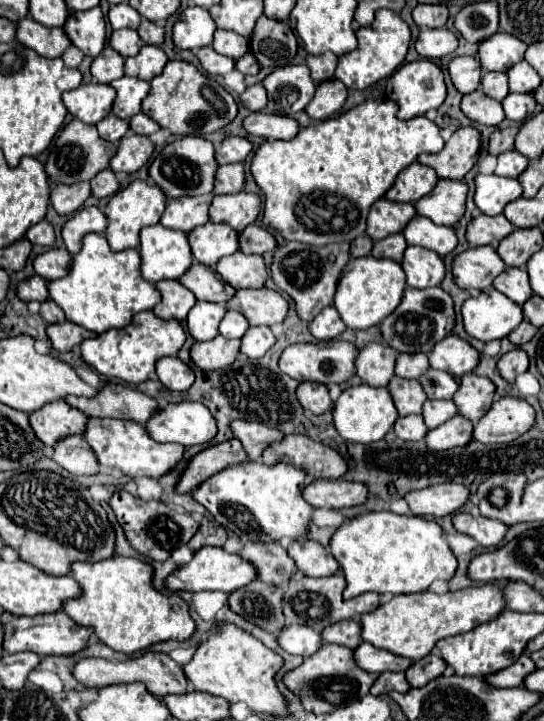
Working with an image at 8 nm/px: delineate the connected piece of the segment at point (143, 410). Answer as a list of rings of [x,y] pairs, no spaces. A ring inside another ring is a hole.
[[[114,382],[106,384],[94,398],[68,396],[66,402],[92,418],[118,418],[138,424],[146,424],[160,410],[156,398]]]

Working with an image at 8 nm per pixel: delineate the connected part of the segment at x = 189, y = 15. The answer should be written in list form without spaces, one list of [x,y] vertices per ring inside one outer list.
[[[190,6],[178,14],[172,30],[172,42],[182,50],[198,50],[212,42],[216,32],[214,20],[210,20],[208,10],[200,6]]]

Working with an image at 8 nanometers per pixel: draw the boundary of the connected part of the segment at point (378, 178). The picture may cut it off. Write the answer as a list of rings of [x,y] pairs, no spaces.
[[[366,100],[334,118],[300,128],[292,140],[264,140],[254,152],[250,166],[254,182],[264,192],[264,226],[276,230],[284,240],[298,240],[314,246],[352,242],[356,236],[364,234],[370,206],[386,194],[398,172],[412,164],[420,152],[434,154],[444,146],[440,128],[434,122],[424,116],[398,120],[396,112],[398,104],[392,100]]]

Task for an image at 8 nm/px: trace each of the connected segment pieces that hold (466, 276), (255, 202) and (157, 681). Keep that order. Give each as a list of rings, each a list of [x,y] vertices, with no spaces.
[[[476,246],[460,252],[452,262],[452,276],[456,286],[470,290],[484,290],[492,284],[492,280],[502,274],[506,264],[492,246]]]
[[[248,192],[214,196],[208,216],[212,222],[224,222],[232,226],[236,232],[242,232],[260,214],[260,204],[260,196]]]
[[[146,652],[142,658],[124,660],[124,662],[110,662],[102,658],[84,658],[74,666],[74,676],[80,684],[88,688],[104,688],[112,684],[126,684],[126,682],[144,682],[150,692],[156,696],[168,696],[168,694],[186,694],[188,692],[188,678],[180,664],[176,664],[170,656],[160,652]]]

